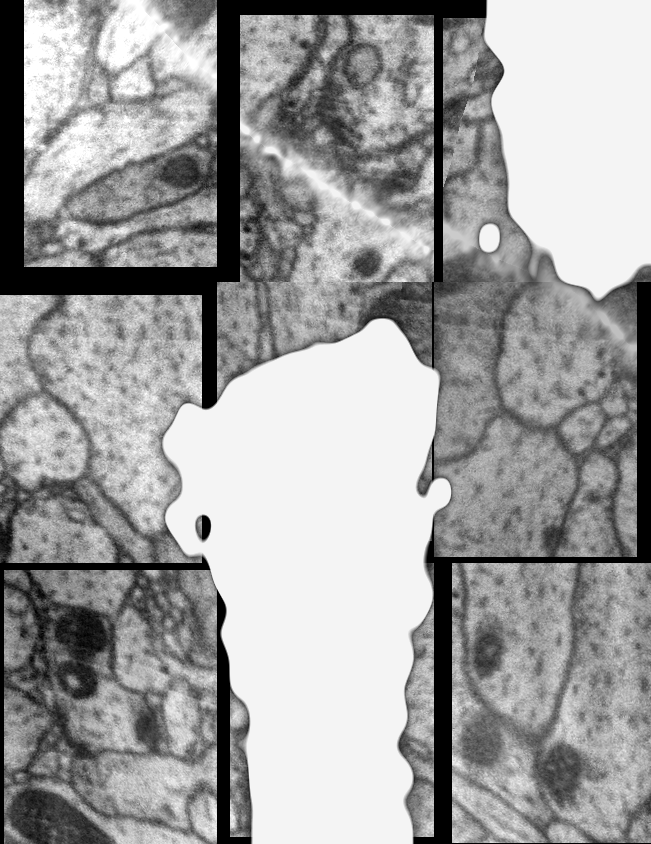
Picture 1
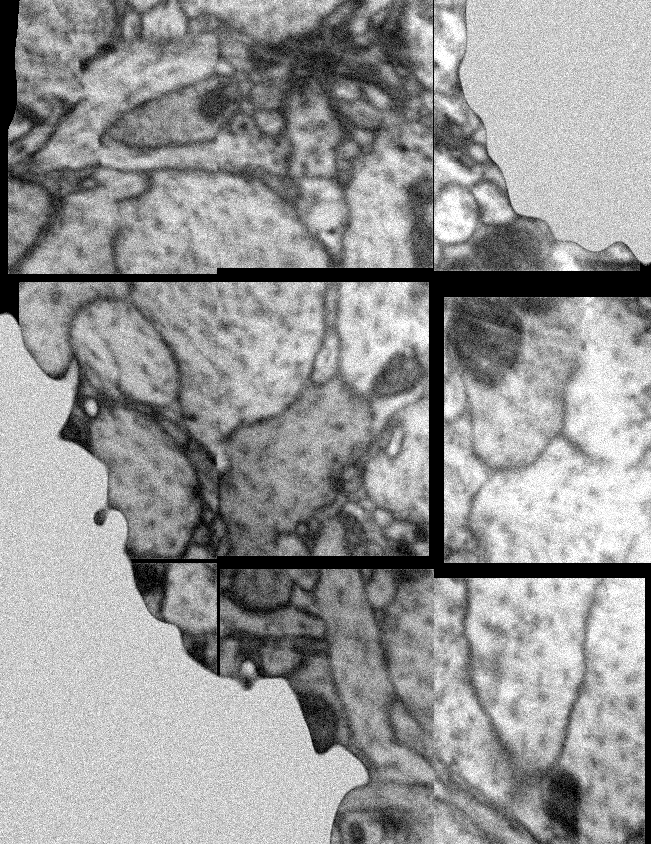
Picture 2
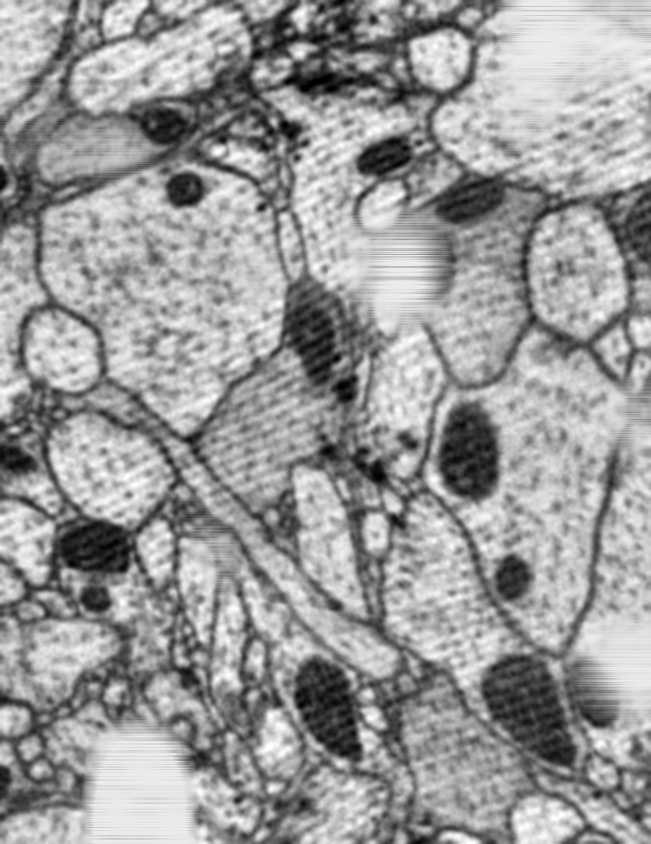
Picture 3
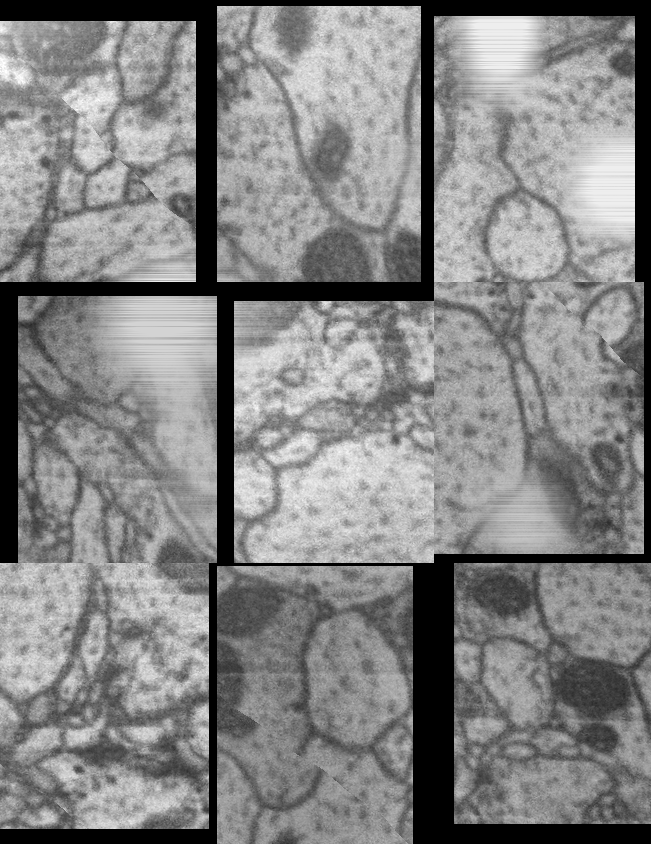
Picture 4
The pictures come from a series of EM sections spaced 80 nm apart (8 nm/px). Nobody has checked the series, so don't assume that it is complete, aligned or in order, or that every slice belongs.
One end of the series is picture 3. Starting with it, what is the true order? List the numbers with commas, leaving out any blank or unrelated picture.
3, 4, 1, 2

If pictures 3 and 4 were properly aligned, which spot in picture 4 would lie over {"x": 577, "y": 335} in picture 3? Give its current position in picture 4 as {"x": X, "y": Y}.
{"x": 358, "y": 727}

